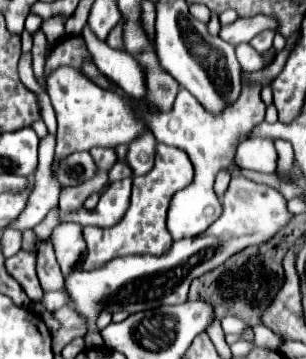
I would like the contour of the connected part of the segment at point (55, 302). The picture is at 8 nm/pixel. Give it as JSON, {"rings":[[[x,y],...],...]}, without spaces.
{"rings":[[[59,290],[59,292],[45,292],[45,296],[43,296],[41,304],[43,304],[49,312],[53,312],[53,310],[57,310],[57,308],[65,306],[65,304],[67,304],[67,300],[65,300],[63,290]]]}

